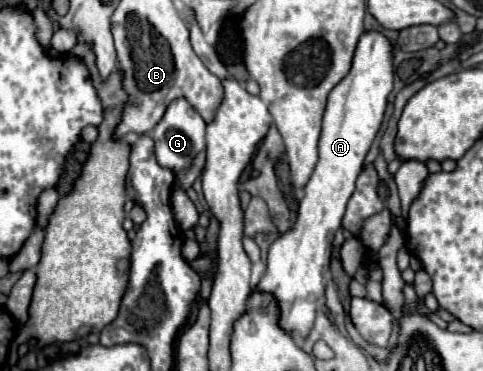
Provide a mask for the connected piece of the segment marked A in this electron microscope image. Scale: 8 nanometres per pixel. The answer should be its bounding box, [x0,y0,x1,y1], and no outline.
[256,33,392,335]

